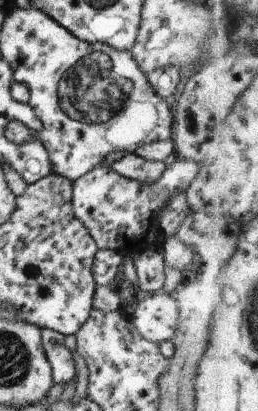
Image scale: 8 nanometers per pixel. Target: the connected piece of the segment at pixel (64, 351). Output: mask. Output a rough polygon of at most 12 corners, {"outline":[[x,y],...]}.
{"outline":[[41,329],[41,341],[55,384],[76,377],[65,336]]}

